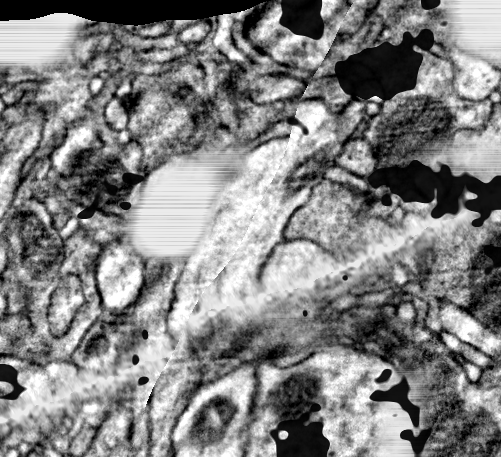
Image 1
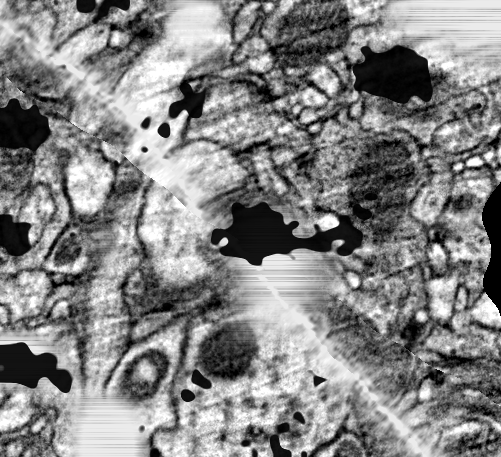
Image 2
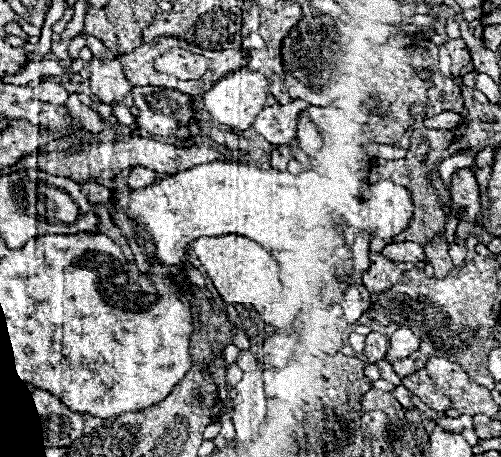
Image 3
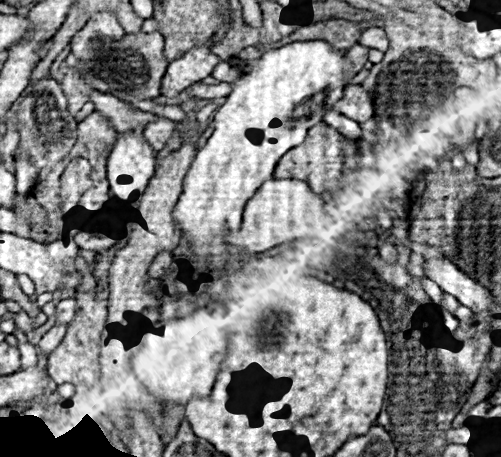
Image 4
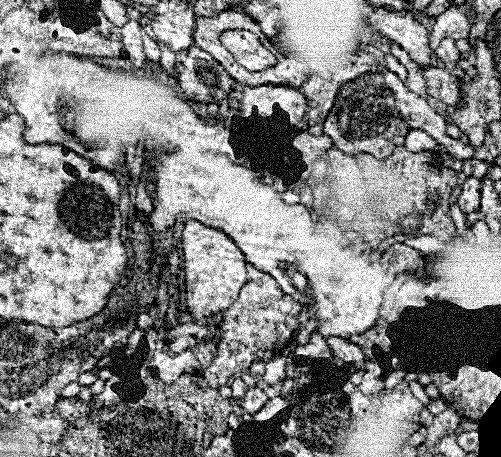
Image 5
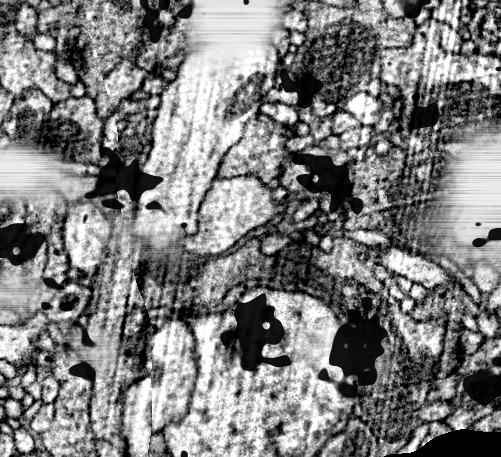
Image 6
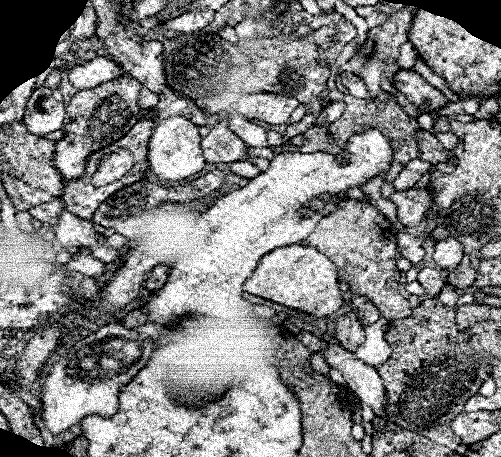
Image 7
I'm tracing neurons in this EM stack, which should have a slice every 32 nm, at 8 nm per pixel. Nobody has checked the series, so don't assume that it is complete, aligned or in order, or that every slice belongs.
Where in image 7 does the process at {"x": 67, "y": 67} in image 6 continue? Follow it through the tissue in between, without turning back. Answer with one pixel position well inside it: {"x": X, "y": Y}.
{"x": 245, "y": 30}

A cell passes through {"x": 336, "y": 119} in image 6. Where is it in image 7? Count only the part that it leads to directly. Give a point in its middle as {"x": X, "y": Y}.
{"x": 429, "y": 278}

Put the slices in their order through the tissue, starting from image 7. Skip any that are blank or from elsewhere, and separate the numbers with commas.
7, 3, 5, 2, 1, 4, 6

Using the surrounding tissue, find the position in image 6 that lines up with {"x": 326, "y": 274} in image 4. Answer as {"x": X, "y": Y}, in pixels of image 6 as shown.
{"x": 275, "y": 281}

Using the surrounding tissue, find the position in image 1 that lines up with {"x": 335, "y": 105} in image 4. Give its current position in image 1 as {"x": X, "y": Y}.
{"x": 337, "y": 161}

